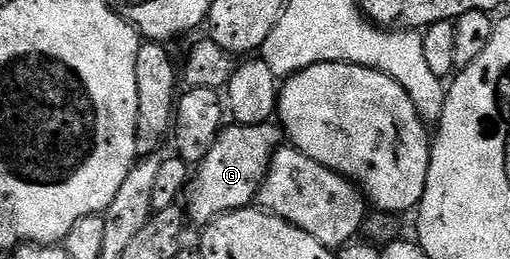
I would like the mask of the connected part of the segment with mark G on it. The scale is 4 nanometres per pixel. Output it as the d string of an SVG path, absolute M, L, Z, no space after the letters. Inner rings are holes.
M228 124L219 132L209 155L194 170L185 190L186 216L199 227L206 227L223 213L246 209L259 196L265 175L276 149L284 144L285 134L278 124ZM187 201L187 203L186 203Z

